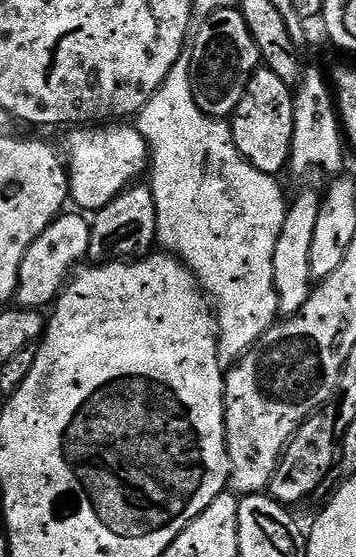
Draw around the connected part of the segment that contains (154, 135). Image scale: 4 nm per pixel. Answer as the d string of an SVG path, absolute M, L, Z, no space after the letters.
M184 57L169 69L169 77L140 109L137 126L149 148L149 186L157 205L157 243L164 252L183 260L195 275L203 294L213 300L221 328L219 353L224 360L238 361L251 352L259 338L280 318L279 298L273 277L273 249L281 237L281 225L289 206L280 180L253 169L237 149L230 122L207 115L193 97L191 60Z

